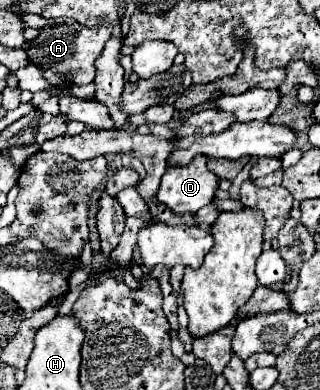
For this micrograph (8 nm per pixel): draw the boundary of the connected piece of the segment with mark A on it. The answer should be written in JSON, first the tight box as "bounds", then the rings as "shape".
{"bounds":[26,18,108,86],"shape":[[[58,18],[54,24],[40,28],[36,40],[26,44],[26,54],[28,54],[28,62],[38,66],[40,70],[56,70],[60,78],[68,78],[68,82],[76,86],[84,86],[94,80],[94,60],[100,56],[106,40],[108,38],[100,36],[98,30],[88,30],[88,26],[78,26],[76,22],[72,22],[72,18]]]}

